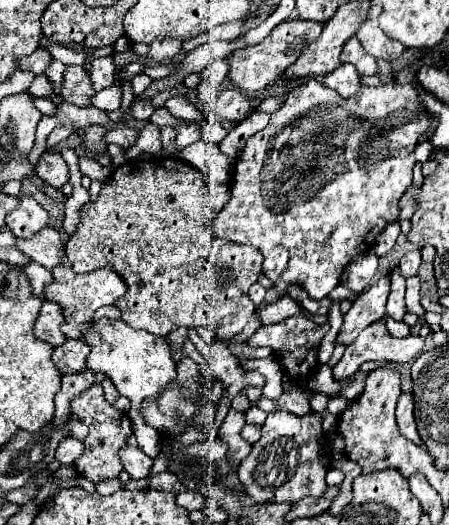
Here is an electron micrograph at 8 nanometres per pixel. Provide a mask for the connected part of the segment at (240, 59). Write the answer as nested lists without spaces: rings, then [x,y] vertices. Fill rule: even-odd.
[[[297,18],[277,24],[263,42],[259,42],[257,46],[239,50],[229,58],[227,76],[229,76],[231,84],[241,86],[243,90],[249,90],[249,92],[257,92],[257,90],[265,88],[267,84],[275,82],[289,64],[293,64],[297,60],[297,56],[303,52],[305,44],[311,44],[321,36],[321,30],[323,30],[321,22],[307,22],[307,20],[297,20]]]

